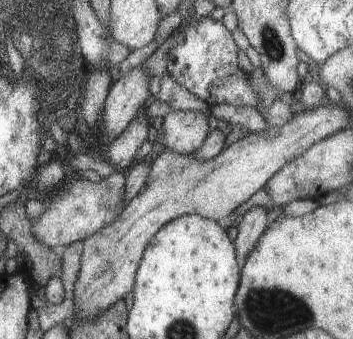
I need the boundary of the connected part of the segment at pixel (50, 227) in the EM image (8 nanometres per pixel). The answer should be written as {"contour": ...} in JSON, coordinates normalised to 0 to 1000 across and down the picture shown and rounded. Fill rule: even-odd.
{"contour":[[[326,504],[303,522],[292,522],[280,537],[215,531],[164,584],[156,578],[167,555],[136,572],[108,575],[108,587],[142,599],[142,605],[102,652],[91,655],[82,646],[85,684],[110,714],[153,737],[232,711],[244,696],[261,693],[269,681],[317,658],[343,631],[348,572],[354,569],[354,519],[351,504]]]}

